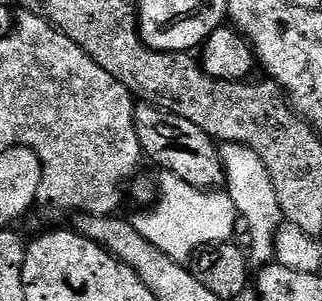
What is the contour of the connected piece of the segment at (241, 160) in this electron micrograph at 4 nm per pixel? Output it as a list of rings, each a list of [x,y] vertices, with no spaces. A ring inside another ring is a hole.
[[[220,144],[219,149],[226,191],[234,202],[237,217],[242,221],[243,227],[244,224],[248,227],[248,236],[252,239],[251,259],[263,266],[276,255],[276,235],[282,223],[278,194],[274,190],[274,182],[270,182],[270,170],[266,170],[262,158],[258,158],[252,148],[241,144]]]

